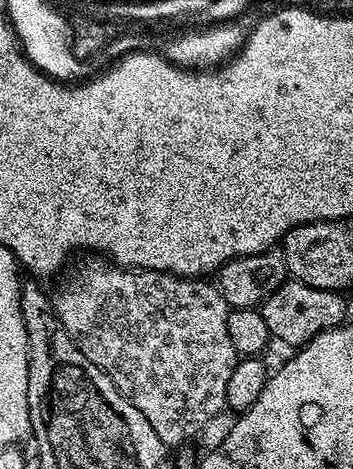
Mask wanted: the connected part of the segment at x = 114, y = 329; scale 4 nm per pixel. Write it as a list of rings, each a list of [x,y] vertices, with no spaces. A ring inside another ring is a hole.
[[[109,266],[109,269],[105,272],[105,281],[102,282],[101,288],[105,293],[93,304],[92,278],[89,276],[79,277],[77,289],[74,292],[61,292],[58,296],[55,296],[55,315],[57,319],[61,321],[61,324],[67,330],[67,334],[75,342],[77,349],[92,364],[99,366],[99,370],[103,370],[103,374],[107,374],[107,378],[111,378],[114,386],[129,399],[131,406],[135,406],[135,410],[139,410],[139,414],[143,414],[143,418],[147,418],[147,422],[151,422],[151,430],[155,430],[155,434],[159,434],[159,438],[164,444],[170,446],[184,445],[204,424],[211,423],[221,411],[226,411],[227,408],[225,402],[227,381],[230,380],[231,370],[235,370],[239,359],[235,346],[231,346],[231,334],[227,334],[227,318],[231,311],[229,303],[223,298],[221,289],[217,287],[216,283],[210,282],[208,279],[173,276],[169,272],[153,272],[149,268],[138,270]]]

